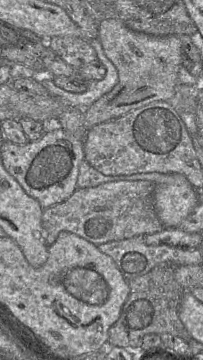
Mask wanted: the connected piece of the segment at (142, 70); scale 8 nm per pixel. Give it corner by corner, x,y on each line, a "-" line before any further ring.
115,18
100,21
98,27
98,39
106,56
117,69
118,83
109,93
83,109
86,130
152,102
173,99
179,84
178,71
182,65
182,46
179,36
152,36
137,32

